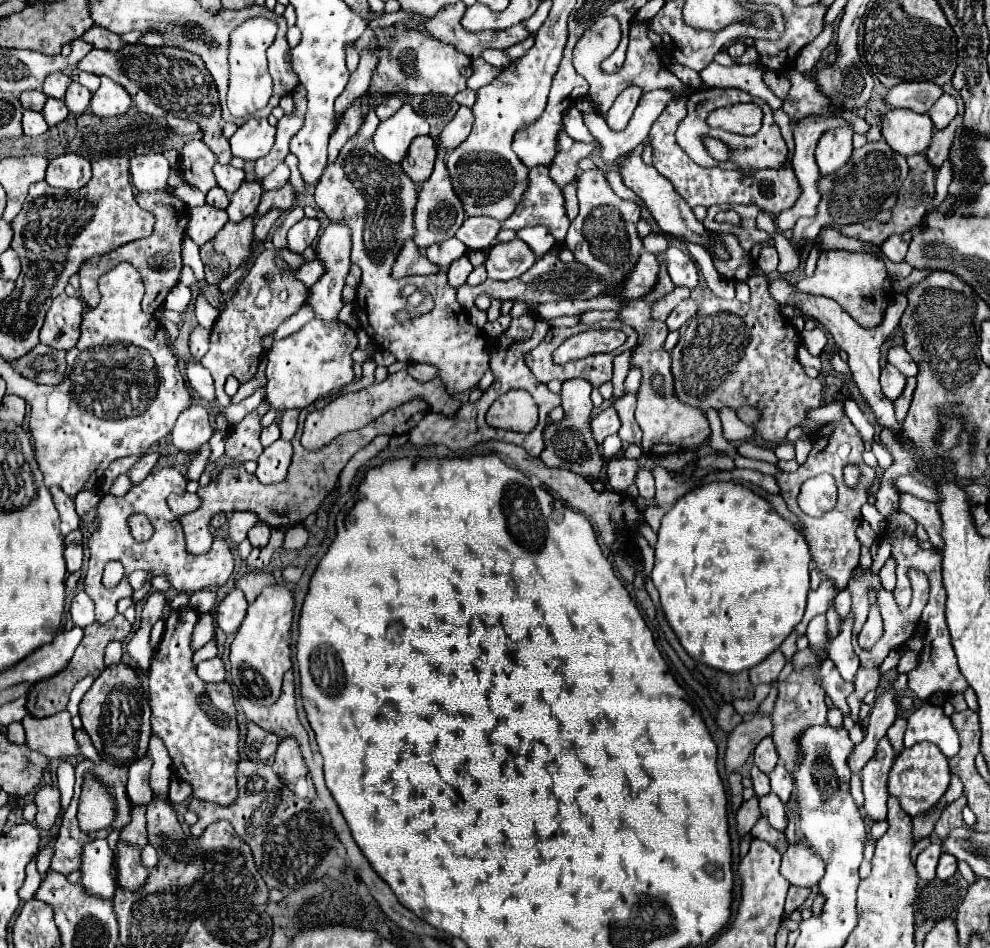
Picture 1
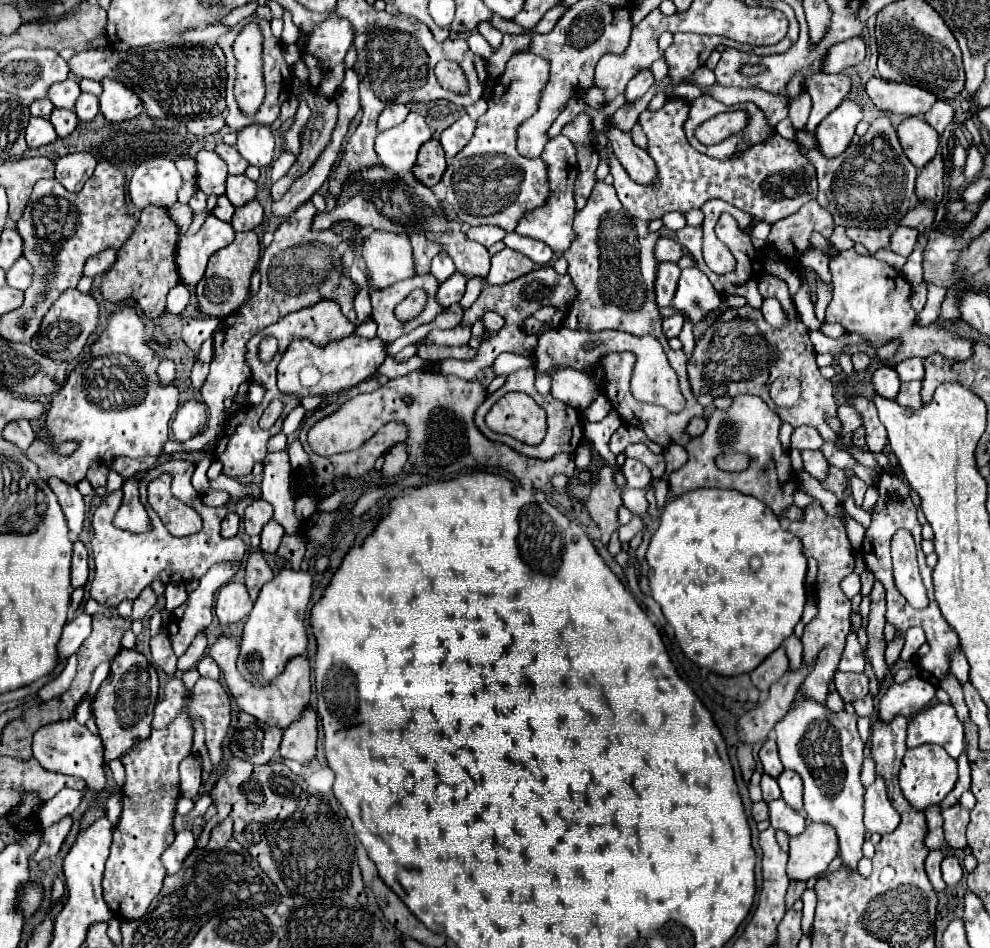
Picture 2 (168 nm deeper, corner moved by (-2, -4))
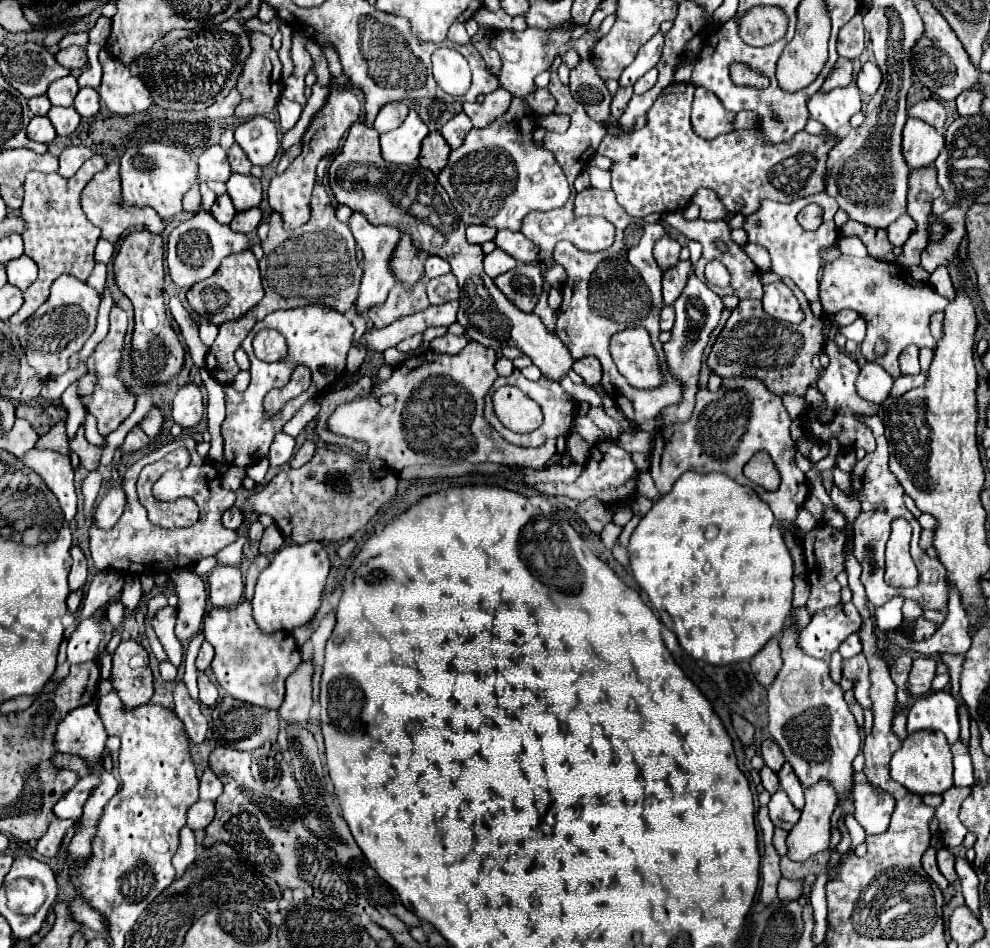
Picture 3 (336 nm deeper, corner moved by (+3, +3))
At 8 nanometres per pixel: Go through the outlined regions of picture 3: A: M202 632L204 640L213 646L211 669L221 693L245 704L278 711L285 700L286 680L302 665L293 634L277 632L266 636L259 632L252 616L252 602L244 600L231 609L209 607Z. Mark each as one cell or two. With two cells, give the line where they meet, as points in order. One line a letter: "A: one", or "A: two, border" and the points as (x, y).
A: one

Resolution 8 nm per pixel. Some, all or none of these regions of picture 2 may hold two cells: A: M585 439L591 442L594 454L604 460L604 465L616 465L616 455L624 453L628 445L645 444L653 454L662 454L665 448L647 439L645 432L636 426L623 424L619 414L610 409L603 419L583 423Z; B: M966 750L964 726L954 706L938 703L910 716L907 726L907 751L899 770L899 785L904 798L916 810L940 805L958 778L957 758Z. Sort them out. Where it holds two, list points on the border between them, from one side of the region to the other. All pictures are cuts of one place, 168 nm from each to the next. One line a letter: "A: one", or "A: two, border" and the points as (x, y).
A: two, border (622, 422), (611, 434), (607, 444), (615, 455)
B: two, border (907, 749), (928, 742), (937, 743), (956, 759)

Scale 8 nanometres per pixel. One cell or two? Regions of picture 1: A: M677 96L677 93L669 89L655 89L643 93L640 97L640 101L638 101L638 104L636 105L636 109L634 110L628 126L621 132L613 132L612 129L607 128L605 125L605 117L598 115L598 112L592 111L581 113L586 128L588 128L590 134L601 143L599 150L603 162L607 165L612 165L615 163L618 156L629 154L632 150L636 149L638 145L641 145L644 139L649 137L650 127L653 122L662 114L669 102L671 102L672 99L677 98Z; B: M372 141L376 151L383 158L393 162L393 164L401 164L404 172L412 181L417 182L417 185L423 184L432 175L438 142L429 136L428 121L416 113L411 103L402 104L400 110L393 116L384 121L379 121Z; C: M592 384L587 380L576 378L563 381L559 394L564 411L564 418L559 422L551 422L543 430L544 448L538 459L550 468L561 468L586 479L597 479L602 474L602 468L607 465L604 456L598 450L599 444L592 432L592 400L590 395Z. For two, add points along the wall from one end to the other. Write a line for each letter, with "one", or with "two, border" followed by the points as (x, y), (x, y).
A: one
B: two, border (428, 135), (417, 136), (409, 144), (406, 154), (401, 159), (401, 163)
C: one

